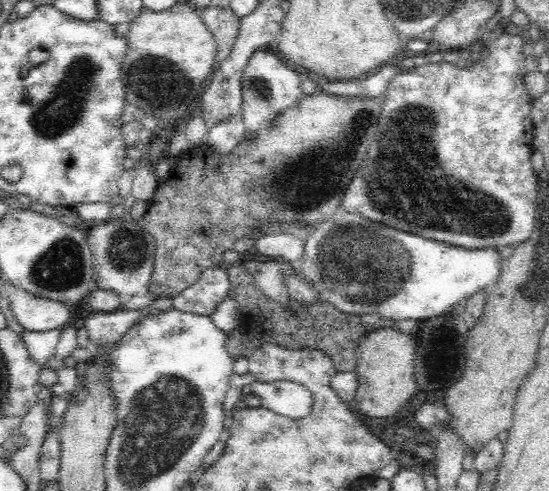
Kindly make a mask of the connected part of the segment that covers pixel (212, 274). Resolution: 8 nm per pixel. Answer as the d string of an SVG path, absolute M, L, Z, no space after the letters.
M226 265L208 268L200 278L173 298L173 307L182 312L209 316L229 296L229 276Z

